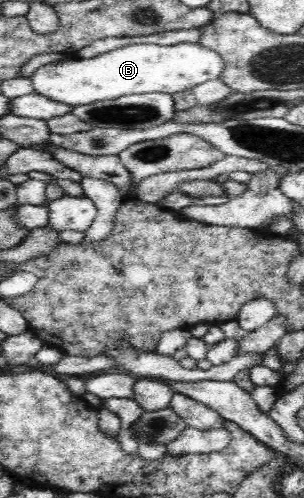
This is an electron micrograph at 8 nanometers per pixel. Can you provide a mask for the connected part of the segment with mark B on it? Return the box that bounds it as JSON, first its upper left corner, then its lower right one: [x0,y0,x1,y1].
[30,43,224,105]

